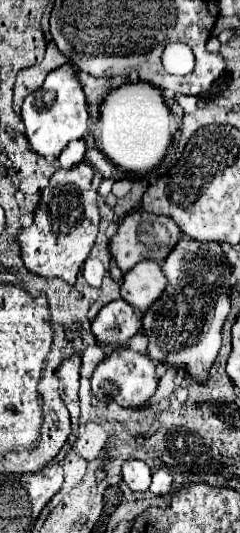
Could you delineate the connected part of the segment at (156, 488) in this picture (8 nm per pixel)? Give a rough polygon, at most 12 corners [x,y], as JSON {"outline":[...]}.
{"outline":[[152,472],[150,492],[156,496],[170,494],[170,472]]}

